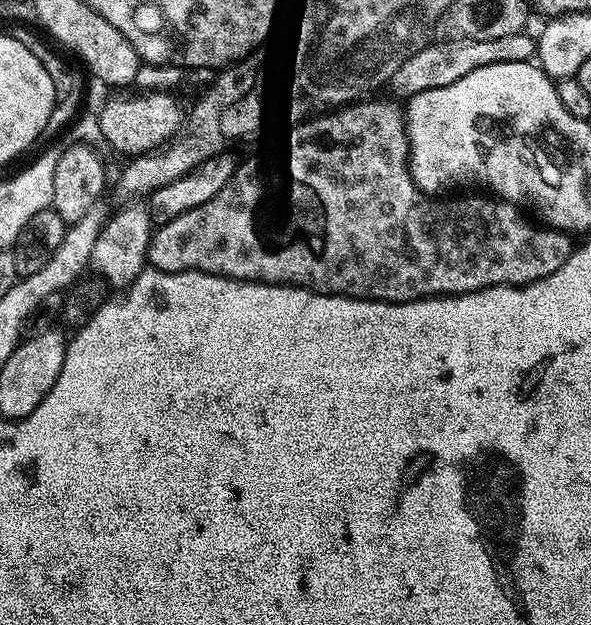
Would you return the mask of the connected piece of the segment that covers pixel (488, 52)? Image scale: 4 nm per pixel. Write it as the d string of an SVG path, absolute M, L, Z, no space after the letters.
M523 30L518 33L505 33L502 37L494 37L494 41L433 42L426 49L414 53L414 57L410 57L402 65L398 76L400 91L404 97L411 97L430 89L442 89L446 85L454 85L454 81L466 77L466 73L470 73L474 69L482 69L482 65L527 63L536 54L536 39L528 34L527 30Z

